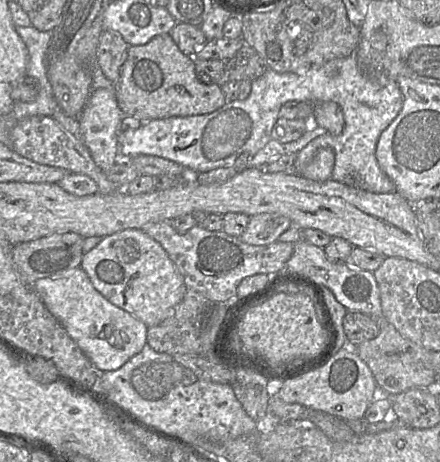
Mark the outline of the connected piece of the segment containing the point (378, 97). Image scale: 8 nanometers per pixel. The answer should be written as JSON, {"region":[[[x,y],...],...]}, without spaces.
{"region":[[[356,54],[311,68],[304,75],[277,73],[268,68],[251,82],[251,92],[245,100],[228,102],[210,114],[151,120],[143,122],[136,130],[118,132],[118,153],[121,157],[160,157],[196,173],[232,167],[244,155],[251,155],[252,163],[254,155],[272,140],[271,133],[279,118],[280,108],[288,101],[333,101],[341,108],[345,121],[340,135],[327,132],[296,154],[296,175],[300,176],[300,171],[311,162],[319,149],[328,148],[334,152],[331,180],[376,194],[395,192],[394,182],[377,162],[376,145],[381,133],[400,113],[404,97],[383,66],[382,69],[373,69],[371,77],[366,76],[358,65]]]}

